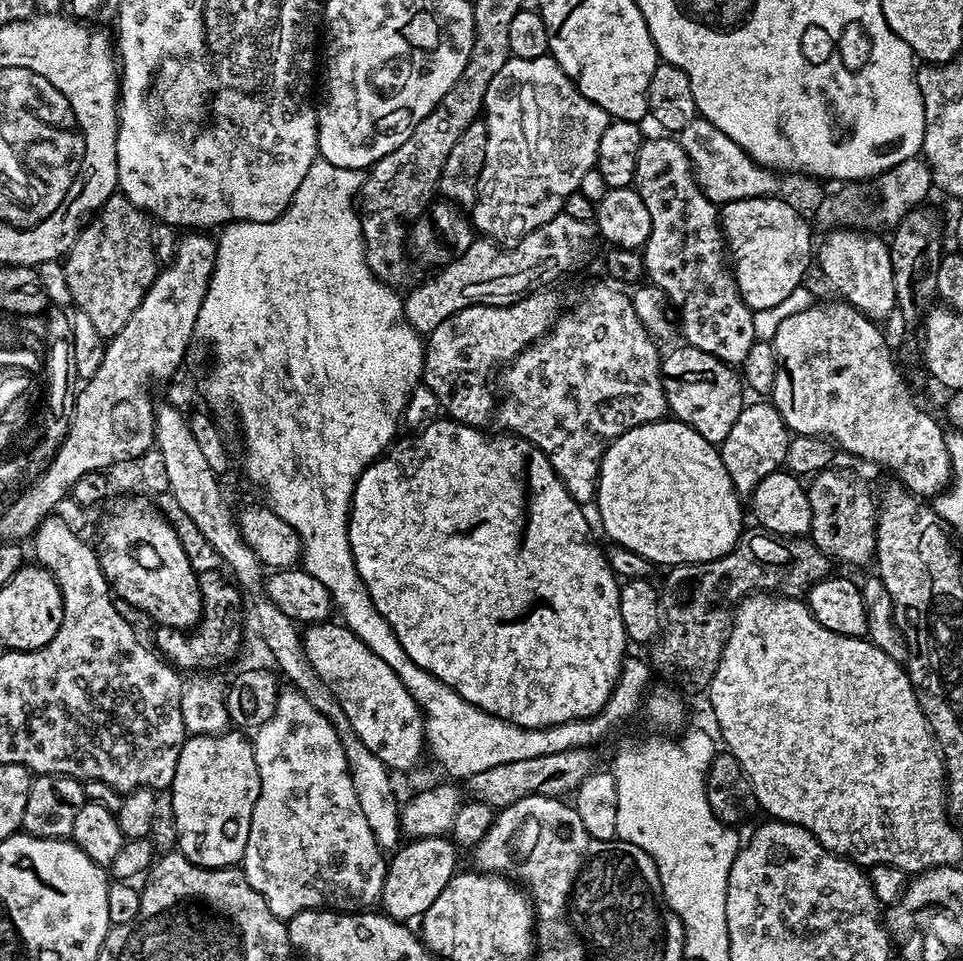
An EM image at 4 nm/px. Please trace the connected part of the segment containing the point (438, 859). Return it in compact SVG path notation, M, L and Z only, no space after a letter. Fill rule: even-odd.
M447 835L421 840L409 839L407 843L396 848L393 860L391 857L388 873L384 875L384 889L379 898L379 903L384 904L383 915L401 922L412 922L412 919L415 921L423 917L424 912L430 910L430 906L434 906L434 898L438 898L442 890L446 890L450 878L458 871L458 848Z

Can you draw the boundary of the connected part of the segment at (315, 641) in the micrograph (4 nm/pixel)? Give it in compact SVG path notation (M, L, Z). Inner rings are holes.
M321 622L303 629L303 646L310 666L341 703L355 733L368 750L381 759L389 770L404 772L412 768L426 752L424 715L414 698L402 686L398 674L358 639L343 623Z

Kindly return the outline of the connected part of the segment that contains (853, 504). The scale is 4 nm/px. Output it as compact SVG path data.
M832 471L817 472L807 485L812 515L811 543L833 562L871 565L876 554L877 501L862 481Z

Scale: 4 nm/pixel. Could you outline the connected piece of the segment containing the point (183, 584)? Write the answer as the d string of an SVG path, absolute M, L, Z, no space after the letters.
M124 494L112 504L108 517L100 524L100 544L98 555L102 574L108 579L108 587L117 597L126 599L131 606L142 611L157 625L183 630L195 629L200 622L200 614L204 611L200 597L200 581L198 573L190 566L190 558L186 558L186 550L182 550L182 542L178 542L178 534L170 527L159 508L151 499L139 500L139 495Z

